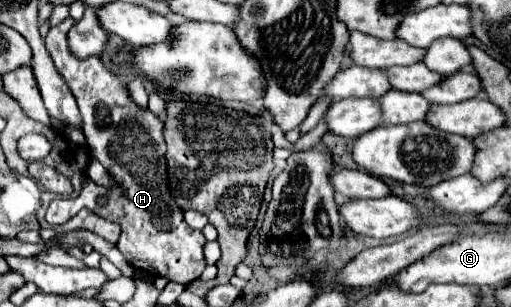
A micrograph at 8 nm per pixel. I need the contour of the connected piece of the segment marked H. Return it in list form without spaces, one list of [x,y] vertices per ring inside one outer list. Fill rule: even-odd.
[[[67,17],[59,25],[51,27],[45,37],[45,45],[55,61],[55,67],[65,77],[77,99],[91,155],[99,159],[99,163],[103,163],[103,167],[119,183],[111,191],[97,187],[93,181],[83,183],[77,209],[91,209],[99,217],[121,225],[117,249],[131,267],[153,277],[165,277],[167,281],[187,285],[207,267],[203,257],[205,237],[201,231],[193,231],[185,225],[181,209],[169,197],[165,141],[161,135],[163,121],[131,99],[127,81],[107,67],[99,55],[79,59],[71,53],[67,47],[67,33],[74,24],[75,21]],[[99,197],[107,197],[107,203],[99,205]]]

